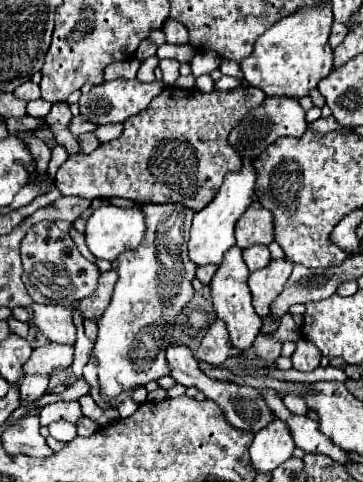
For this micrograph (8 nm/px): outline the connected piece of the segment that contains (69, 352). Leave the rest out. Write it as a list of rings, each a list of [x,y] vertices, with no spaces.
[[[47,344],[43,348],[35,348],[29,362],[25,364],[25,374],[49,374],[57,368],[69,368],[73,362],[73,346],[71,344]]]

